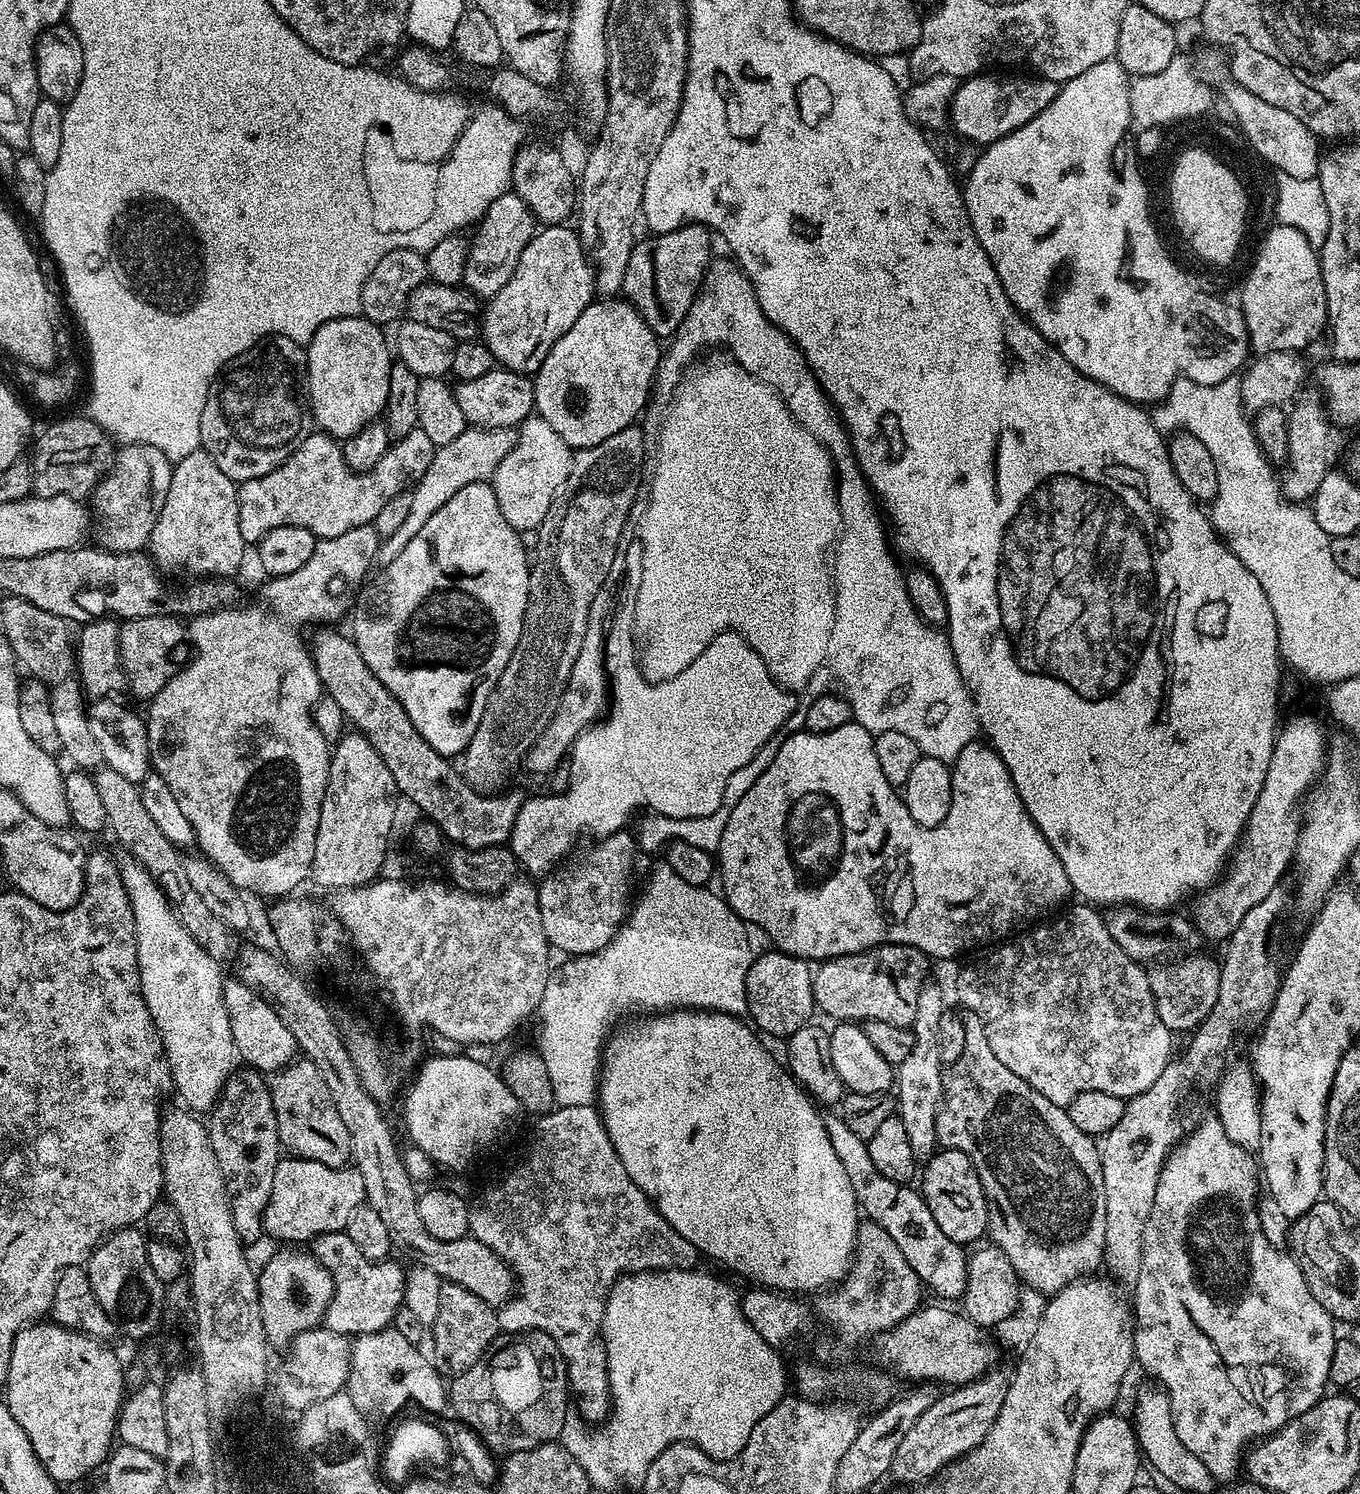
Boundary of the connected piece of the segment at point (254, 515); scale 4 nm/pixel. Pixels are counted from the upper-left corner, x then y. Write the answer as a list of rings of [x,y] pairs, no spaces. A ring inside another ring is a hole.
[[[418,426],[410,430],[410,434],[389,443],[386,454],[382,454],[382,458],[378,458],[378,462],[370,470],[355,472],[350,470],[350,466],[346,466],[343,451],[328,452],[328,443],[330,443],[328,433],[312,430],[312,433],[306,436],[295,445],[296,449],[293,447],[289,451],[286,462],[282,462],[282,466],[270,470],[270,474],[262,474],[260,478],[239,481],[236,489],[238,526],[242,530],[245,545],[255,545],[271,528],[278,526],[302,526],[302,530],[310,530],[310,534],[325,540],[338,538],[338,534],[346,534],[346,530],[354,530],[354,526],[371,524],[374,518],[378,518],[382,506],[390,502],[390,498],[415,485],[420,476],[426,474],[426,466],[430,466],[437,450],[436,444],[430,442],[430,437],[422,434]]]

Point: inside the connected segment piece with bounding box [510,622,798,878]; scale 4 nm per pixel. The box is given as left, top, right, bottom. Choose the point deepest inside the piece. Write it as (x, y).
(725, 705)

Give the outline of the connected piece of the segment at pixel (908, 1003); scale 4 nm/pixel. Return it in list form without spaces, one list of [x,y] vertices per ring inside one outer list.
[[[880,944],[866,952],[833,956],[831,960],[823,961],[815,969],[813,975],[812,985],[814,986],[816,1007],[821,1013],[824,1011],[826,1015],[833,1016],[833,1021],[836,1022],[877,1020],[907,1028],[915,1021],[918,996],[922,993],[923,986],[929,979],[928,964],[930,964],[929,957],[914,946],[906,946],[905,944]]]

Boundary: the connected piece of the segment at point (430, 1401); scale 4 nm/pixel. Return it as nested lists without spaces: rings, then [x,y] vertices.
[[[396,1326],[382,1332],[371,1332],[355,1337],[350,1348],[350,1375],[346,1393],[357,1411],[365,1417],[392,1416],[413,1400],[428,1412],[440,1412],[450,1404],[450,1392],[446,1380],[440,1377],[441,1369],[431,1364]]]

